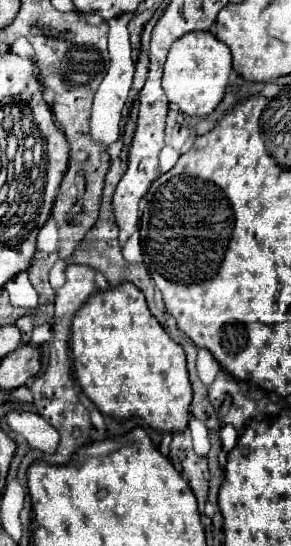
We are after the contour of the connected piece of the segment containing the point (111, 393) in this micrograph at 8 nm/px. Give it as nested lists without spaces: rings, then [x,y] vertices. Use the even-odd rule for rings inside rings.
[[[133,282],[89,296],[71,324],[71,354],[83,392],[101,412],[115,418],[139,416],[163,432],[185,430],[191,404],[185,352],[167,336]]]

